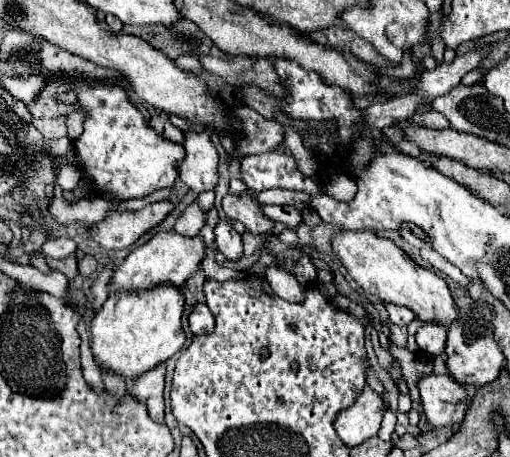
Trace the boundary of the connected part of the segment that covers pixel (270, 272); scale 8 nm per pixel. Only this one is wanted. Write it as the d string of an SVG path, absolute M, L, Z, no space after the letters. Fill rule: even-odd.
M271 265L271 267L267 267L267 271L265 271L265 279L269 281L271 289L273 289L281 299L287 299L287 301L291 301L291 303L303 301L305 285L301 285L289 271Z

